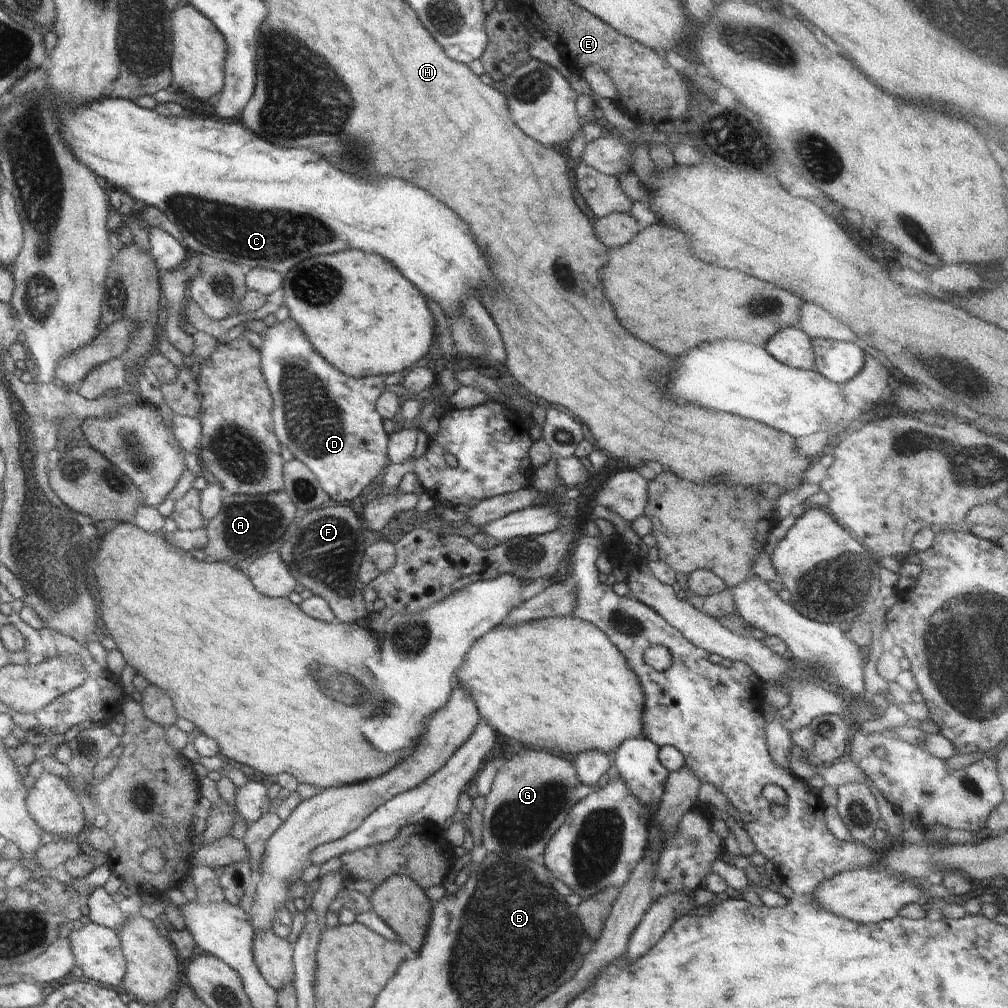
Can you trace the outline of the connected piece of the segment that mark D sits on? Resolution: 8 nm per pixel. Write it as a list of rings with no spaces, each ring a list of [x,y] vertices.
[[[290,318],[269,326],[261,337],[260,368],[272,394],[272,426],[280,446],[286,446],[312,470],[333,501],[356,498],[388,465],[389,435],[375,407],[384,391],[384,376],[354,378],[342,374],[312,348]]]

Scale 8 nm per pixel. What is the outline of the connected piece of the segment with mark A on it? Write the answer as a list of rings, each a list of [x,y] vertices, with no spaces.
[[[286,490],[274,494],[224,494],[221,509],[212,520],[206,522],[208,544],[204,548],[214,561],[240,564],[250,556],[262,556],[266,548],[285,537],[286,530],[299,517],[295,504],[290,502]]]

